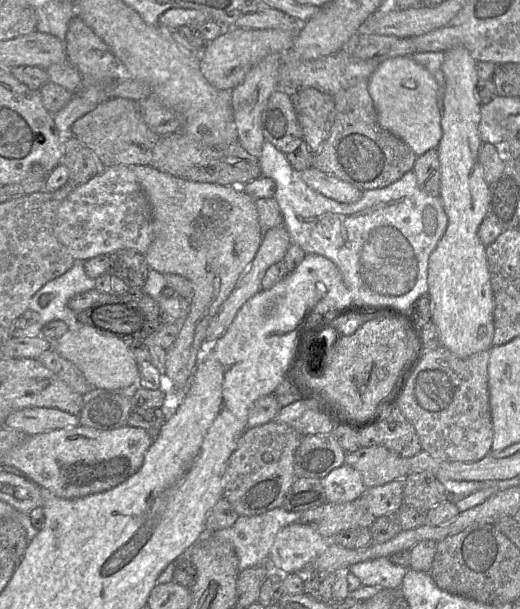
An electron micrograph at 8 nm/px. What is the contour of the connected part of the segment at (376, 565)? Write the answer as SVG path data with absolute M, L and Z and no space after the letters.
M381 557L353 564L347 571L356 576L363 586L378 586L398 591L407 570L408 568L392 563L388 557Z

